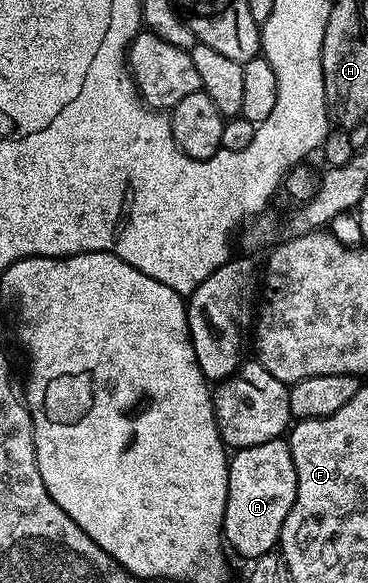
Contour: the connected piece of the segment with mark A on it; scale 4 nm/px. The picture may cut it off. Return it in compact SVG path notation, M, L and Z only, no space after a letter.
M280 438L261 442L257 446L238 449L230 457L227 477L229 478L229 486L227 487L225 518L223 519L223 539L229 545L232 553L235 551L237 555L244 556L247 562L254 562L278 545L281 526L295 501L297 470L293 466L290 443L286 439Z

